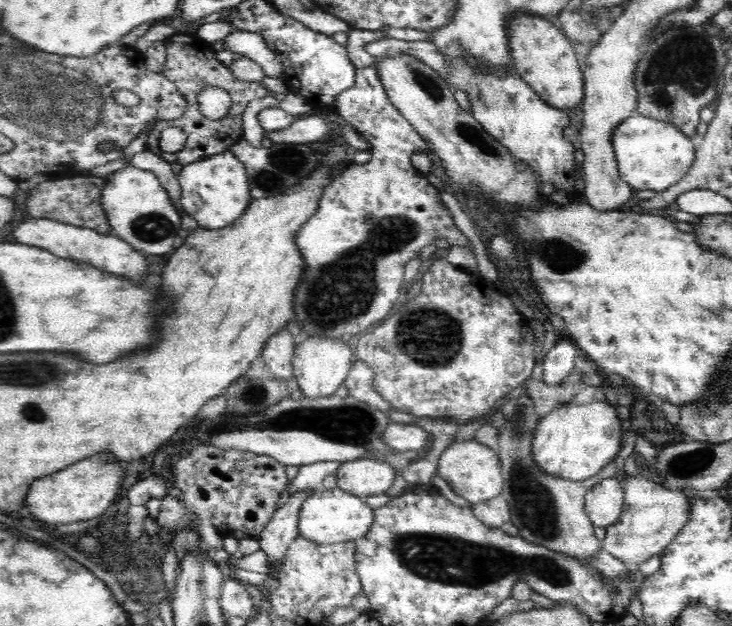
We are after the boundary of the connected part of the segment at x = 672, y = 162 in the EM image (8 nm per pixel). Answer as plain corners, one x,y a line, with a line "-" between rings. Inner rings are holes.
634,114
615,126
609,138
619,178
630,188
661,191
686,176
696,156
697,140
687,138
670,123

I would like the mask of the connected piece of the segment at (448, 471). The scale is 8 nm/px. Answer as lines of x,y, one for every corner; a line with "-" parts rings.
475,439
450,444
440,455
437,472
458,496
470,501
472,505
486,502
502,493
504,480
497,452

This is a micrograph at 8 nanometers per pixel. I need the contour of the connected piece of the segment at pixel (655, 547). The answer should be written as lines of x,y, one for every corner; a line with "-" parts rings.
642,474
628,478
623,488
624,505
616,523
606,527
602,548
624,563
636,567
648,558
660,555
680,534
689,519
690,498
680,489
664,488
646,480

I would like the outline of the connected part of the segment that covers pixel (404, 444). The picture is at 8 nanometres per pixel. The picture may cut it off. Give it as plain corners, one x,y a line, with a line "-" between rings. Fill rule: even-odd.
390,422
385,432
385,442
397,452
422,451
429,433
418,425

